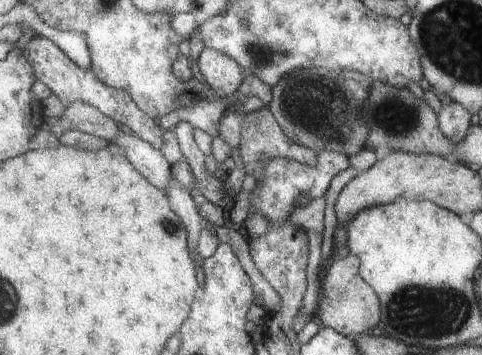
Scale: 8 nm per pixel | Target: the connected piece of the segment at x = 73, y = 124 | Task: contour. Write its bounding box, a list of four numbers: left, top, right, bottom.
[52,102,123,142]

